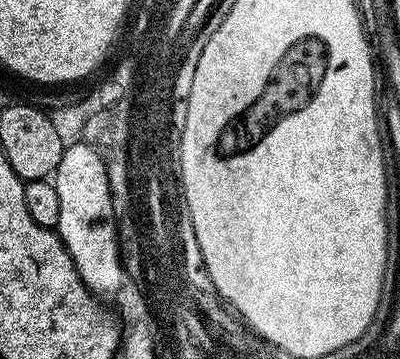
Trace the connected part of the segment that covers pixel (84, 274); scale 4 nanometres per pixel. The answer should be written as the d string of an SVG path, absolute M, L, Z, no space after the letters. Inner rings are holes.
M74 143L64 148L53 180L61 199L61 223L57 230L73 259L79 278L96 295L115 295L121 286L124 267L119 256L119 235L115 227L115 207L111 201L106 163L91 144Z

